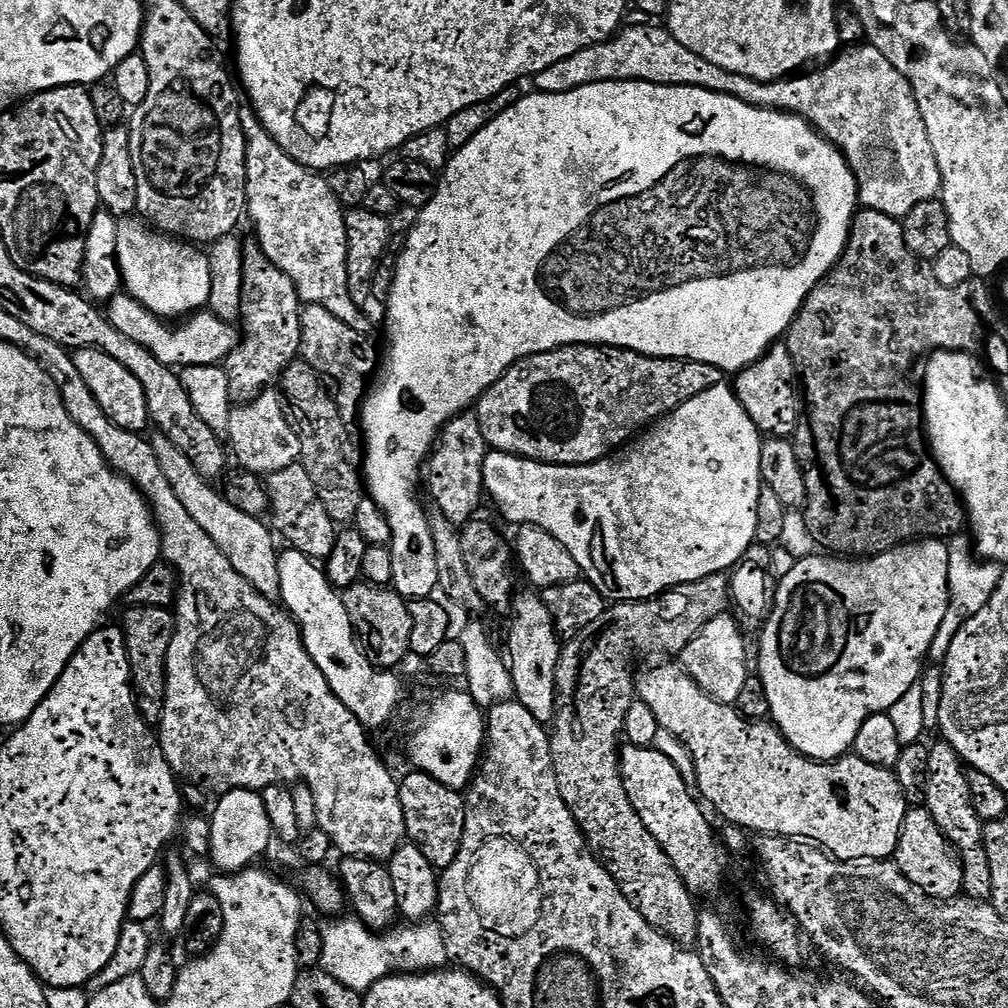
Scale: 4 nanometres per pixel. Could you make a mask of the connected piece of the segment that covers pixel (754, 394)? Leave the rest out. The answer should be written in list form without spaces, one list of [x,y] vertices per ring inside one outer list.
[[[777,342],[764,355],[758,357],[748,368],[735,377],[734,391],[742,410],[750,414],[750,422],[765,437],[792,438],[796,435],[796,424],[802,415],[798,403],[798,377],[796,367],[790,358],[787,343]]]

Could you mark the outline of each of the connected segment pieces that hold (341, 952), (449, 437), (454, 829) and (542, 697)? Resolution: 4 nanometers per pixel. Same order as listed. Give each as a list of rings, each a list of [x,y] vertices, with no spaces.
[[[333,919],[333,924],[325,926],[318,964],[350,990],[363,994],[390,975],[431,972],[443,969],[449,963],[443,934],[436,922],[412,922],[404,926],[408,928],[393,927],[379,932],[367,928],[358,919],[342,919]]]
[[[469,410],[444,424],[436,446],[426,461],[426,488],[436,499],[435,511],[454,525],[463,526],[477,515],[480,499],[485,499],[484,463],[489,454],[475,411]]]
[[[412,770],[405,780],[399,781],[399,786],[407,839],[426,854],[426,862],[430,862],[433,868],[448,868],[462,852],[465,797],[457,789],[447,788],[430,774],[419,770]]]
[[[517,591],[512,598],[506,663],[512,675],[512,691],[516,703],[526,706],[526,710],[534,714],[537,722],[548,726],[556,714],[556,674],[562,640],[550,618],[550,610],[546,610],[543,595],[527,591]]]

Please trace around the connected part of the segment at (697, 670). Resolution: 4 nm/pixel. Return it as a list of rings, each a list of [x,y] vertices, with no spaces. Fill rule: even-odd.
[[[724,613],[711,619],[678,654],[681,667],[712,700],[735,705],[744,682],[749,678],[750,668],[745,662],[745,650],[748,646],[743,639],[745,637],[735,617]]]

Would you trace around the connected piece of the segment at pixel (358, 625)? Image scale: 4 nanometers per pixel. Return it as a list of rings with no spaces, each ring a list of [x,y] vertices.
[[[357,582],[343,589],[342,599],[346,606],[346,614],[350,614],[356,643],[360,645],[369,662],[381,670],[399,669],[404,655],[407,657],[410,652],[412,619],[408,601],[391,586],[383,588],[367,582]]]

